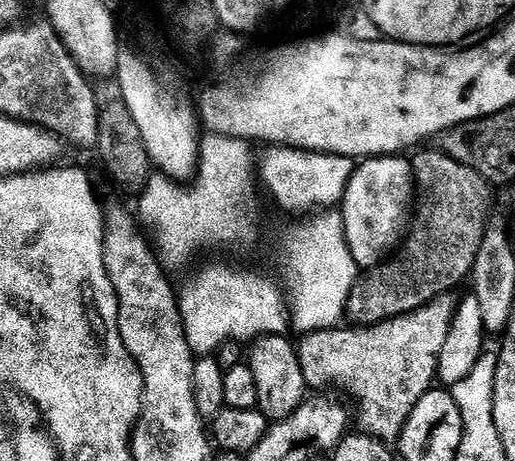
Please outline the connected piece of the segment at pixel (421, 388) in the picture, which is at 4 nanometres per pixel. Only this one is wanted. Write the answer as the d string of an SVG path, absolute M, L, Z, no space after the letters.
M454 294L439 295L432 303L418 307L407 315L399 315L395 319L388 319L385 323L363 325L359 331L312 331L304 334L297 347L297 366L303 372L303 382L308 388L327 387L336 383L343 391L351 394L355 402L353 423L359 427L362 434L370 439L376 439L384 445L391 445L398 440L403 432L403 426L409 419L409 413L421 401L426 391L432 390L437 379L439 368L439 354L445 349L445 337L449 337L449 329L455 317L457 299Z

